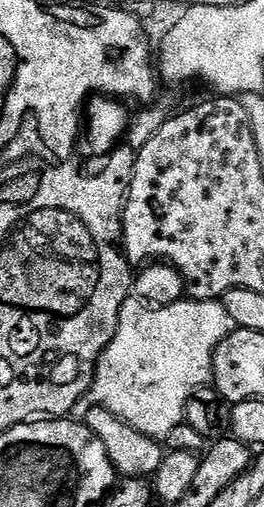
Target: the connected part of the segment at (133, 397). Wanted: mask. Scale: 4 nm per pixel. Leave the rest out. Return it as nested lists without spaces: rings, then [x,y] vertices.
[[[136,296],[126,298],[123,308],[119,312],[119,324],[115,328],[115,336],[111,340],[111,344],[107,344],[107,348],[99,356],[97,361],[97,371],[93,373],[93,384],[88,394],[85,394],[75,404],[75,408],[71,414],[74,419],[84,420],[87,412],[91,408],[98,406],[99,408],[109,409],[111,413],[125,421],[131,428],[137,429],[147,436],[163,440],[171,432],[171,428],[175,428],[180,422],[185,421],[185,409],[187,408],[187,400],[202,388],[208,387],[213,381],[213,357],[219,348],[219,344],[223,344],[223,340],[227,340],[227,336],[231,336],[233,331],[237,329],[235,320],[231,320],[231,316],[227,313],[224,301],[214,300],[212,302],[194,302],[192,300],[182,300],[171,304],[170,306],[151,306],[141,301]]]

